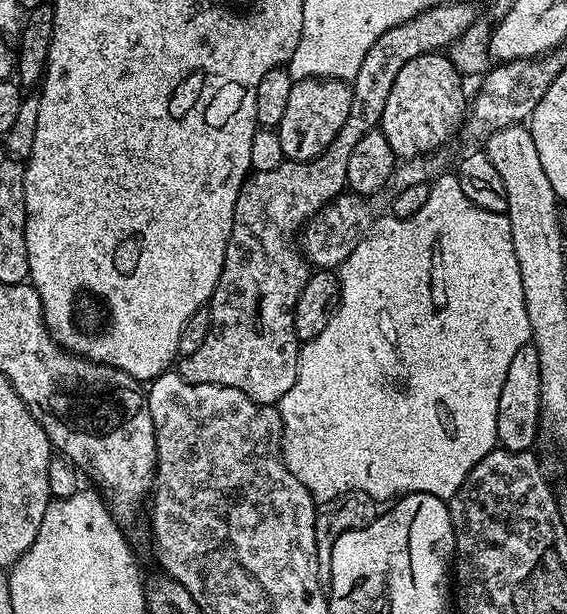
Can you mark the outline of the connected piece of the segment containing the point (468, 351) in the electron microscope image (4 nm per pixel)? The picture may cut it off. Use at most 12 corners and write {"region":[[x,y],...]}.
{"region":[[503,212],[367,229],[276,404],[319,504],[449,501],[531,342]]}

